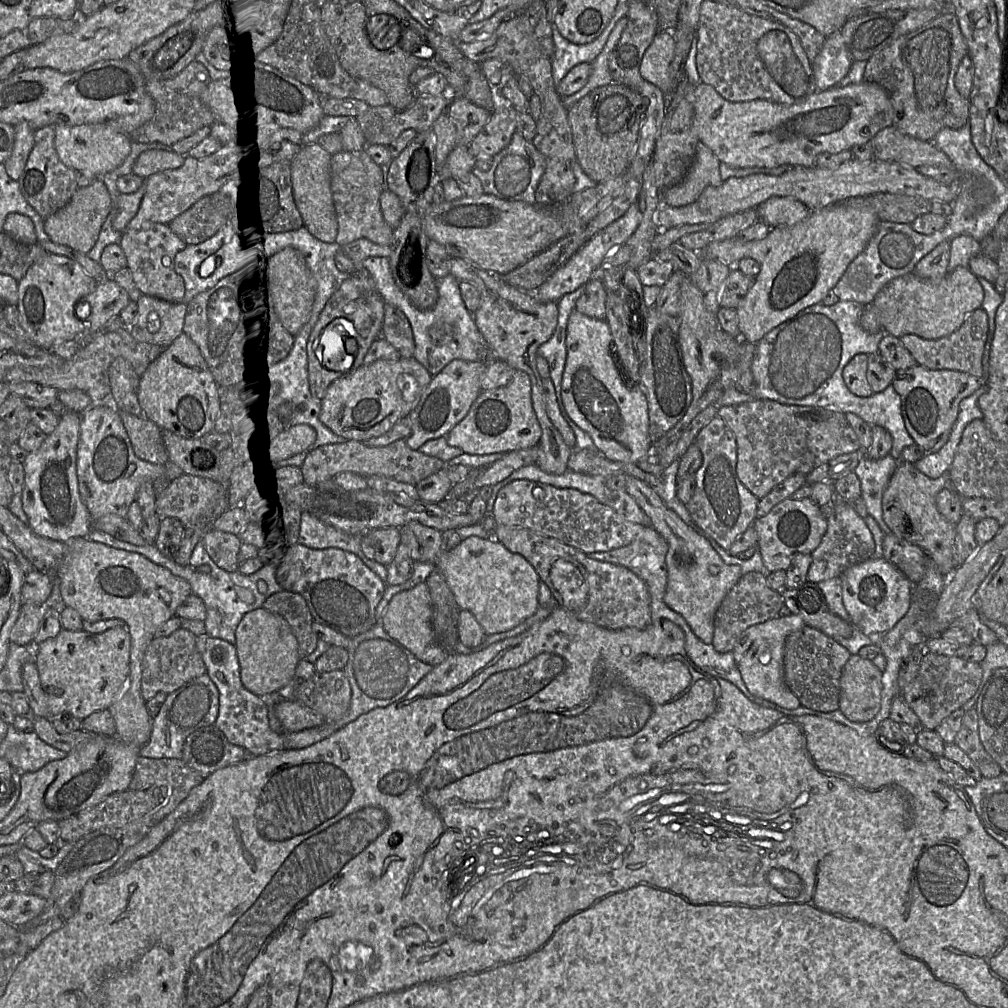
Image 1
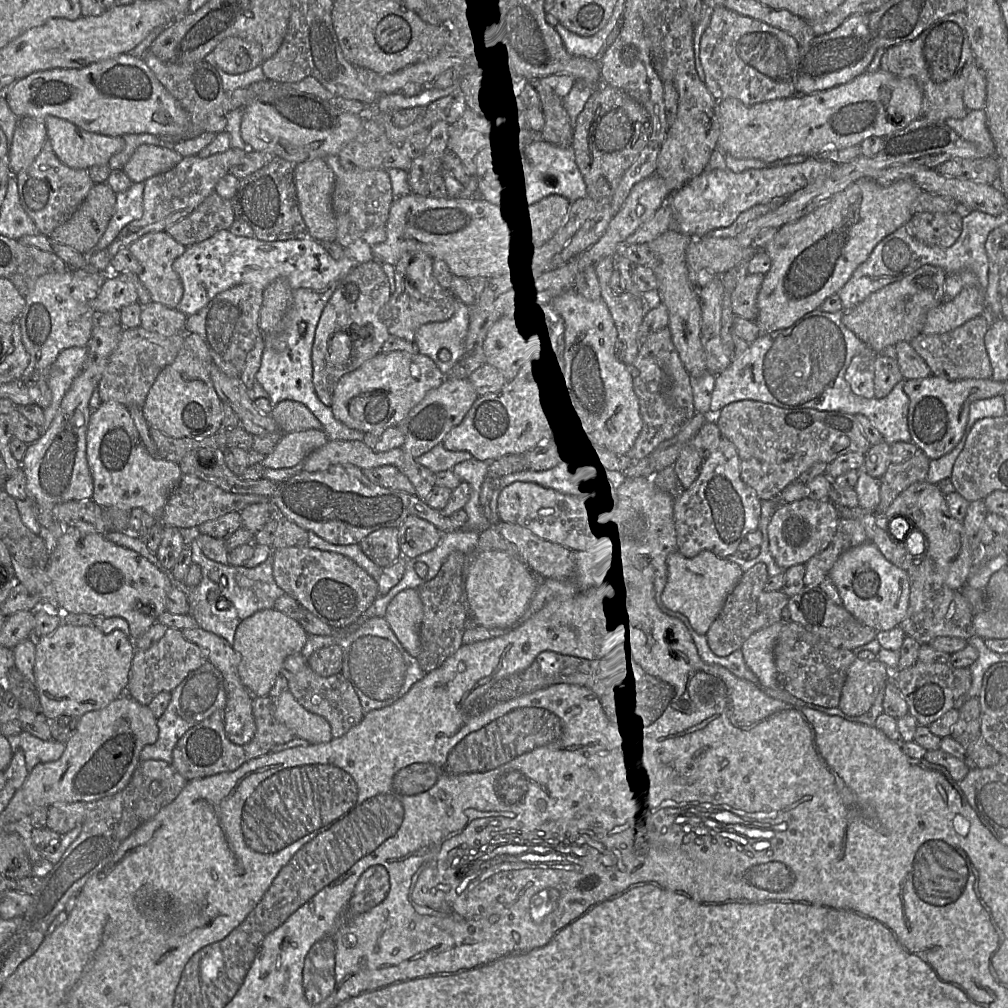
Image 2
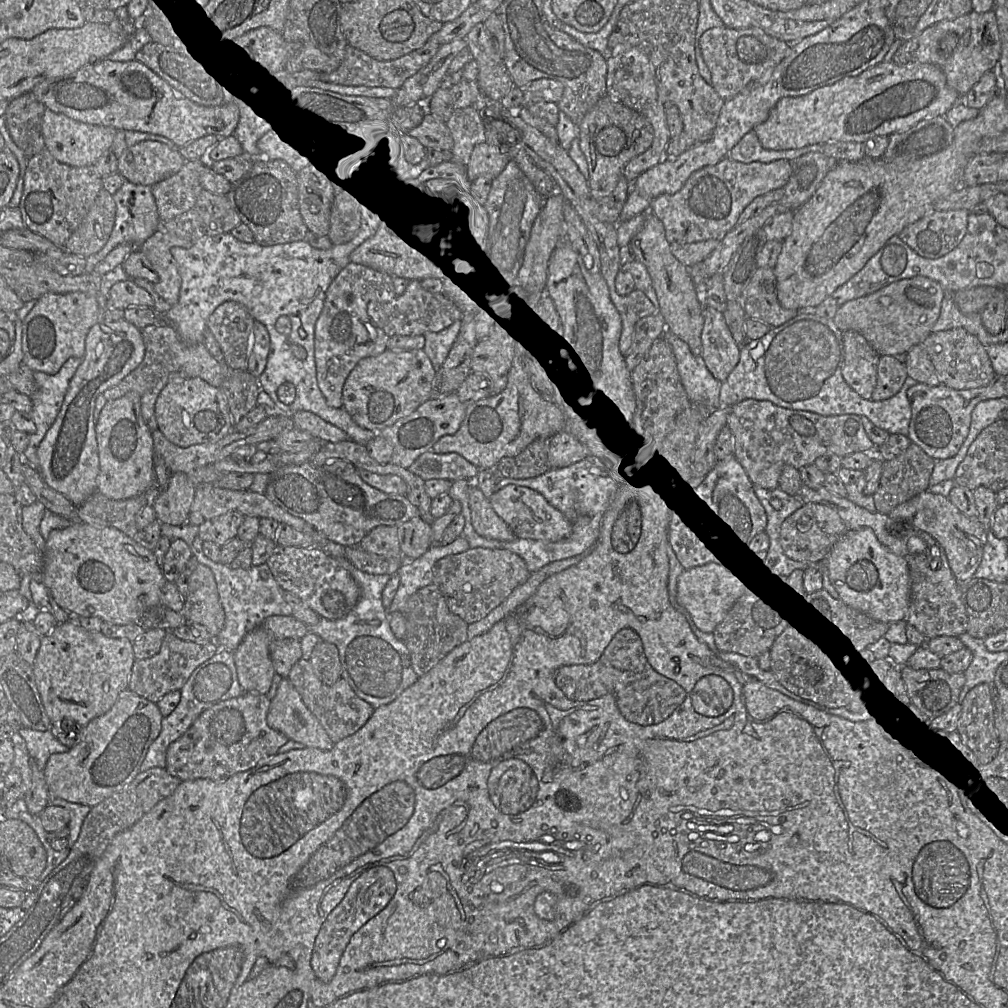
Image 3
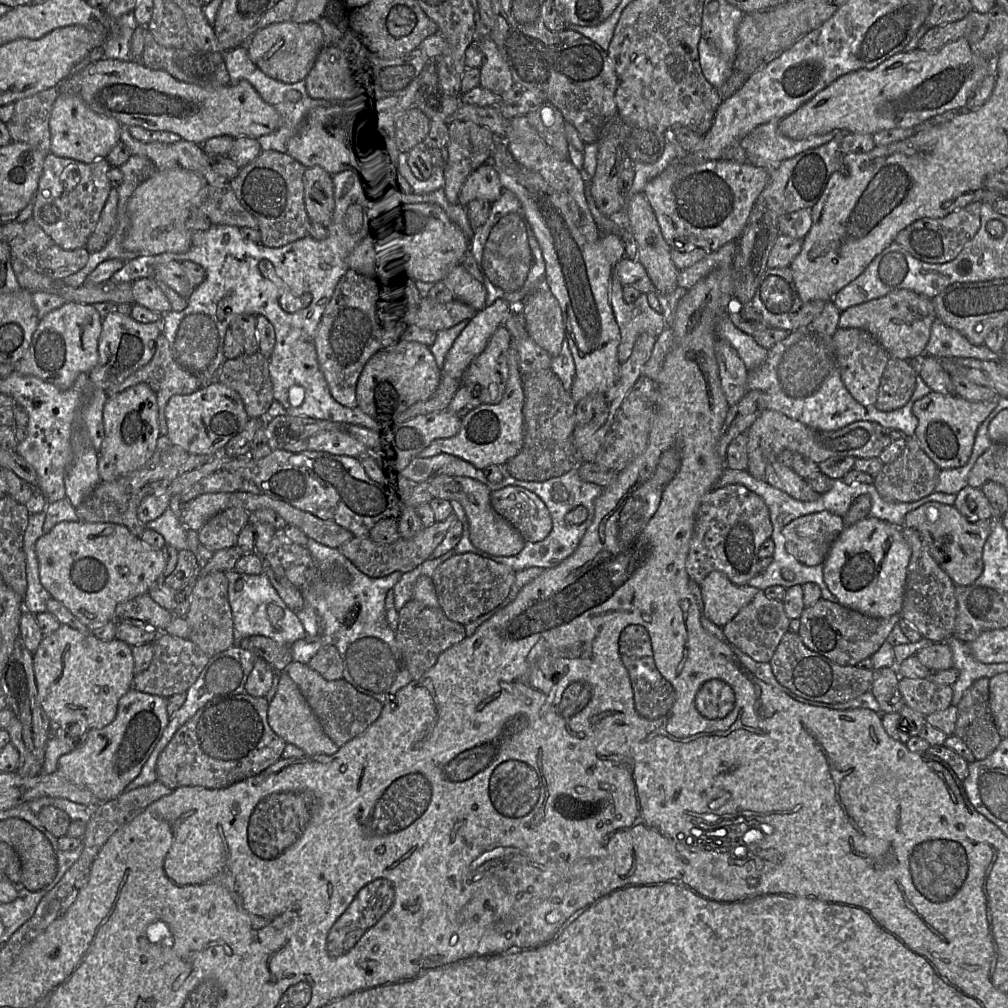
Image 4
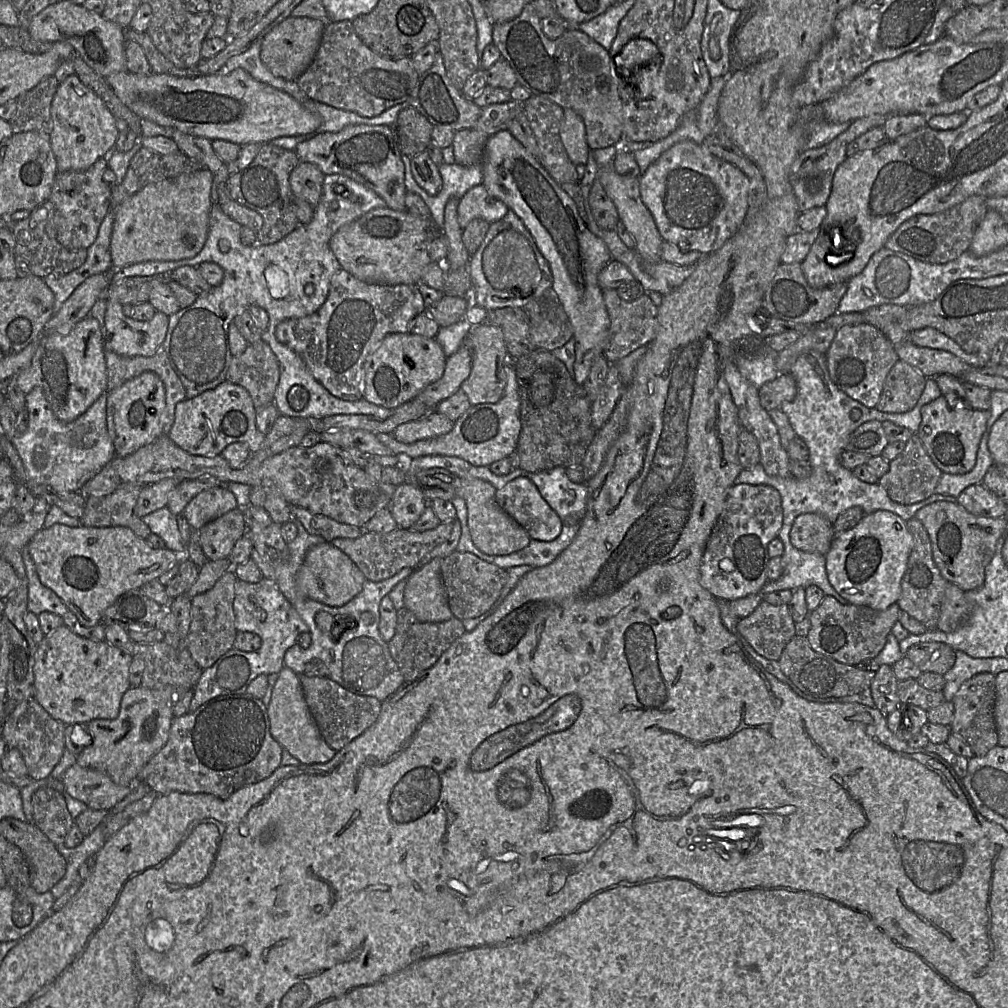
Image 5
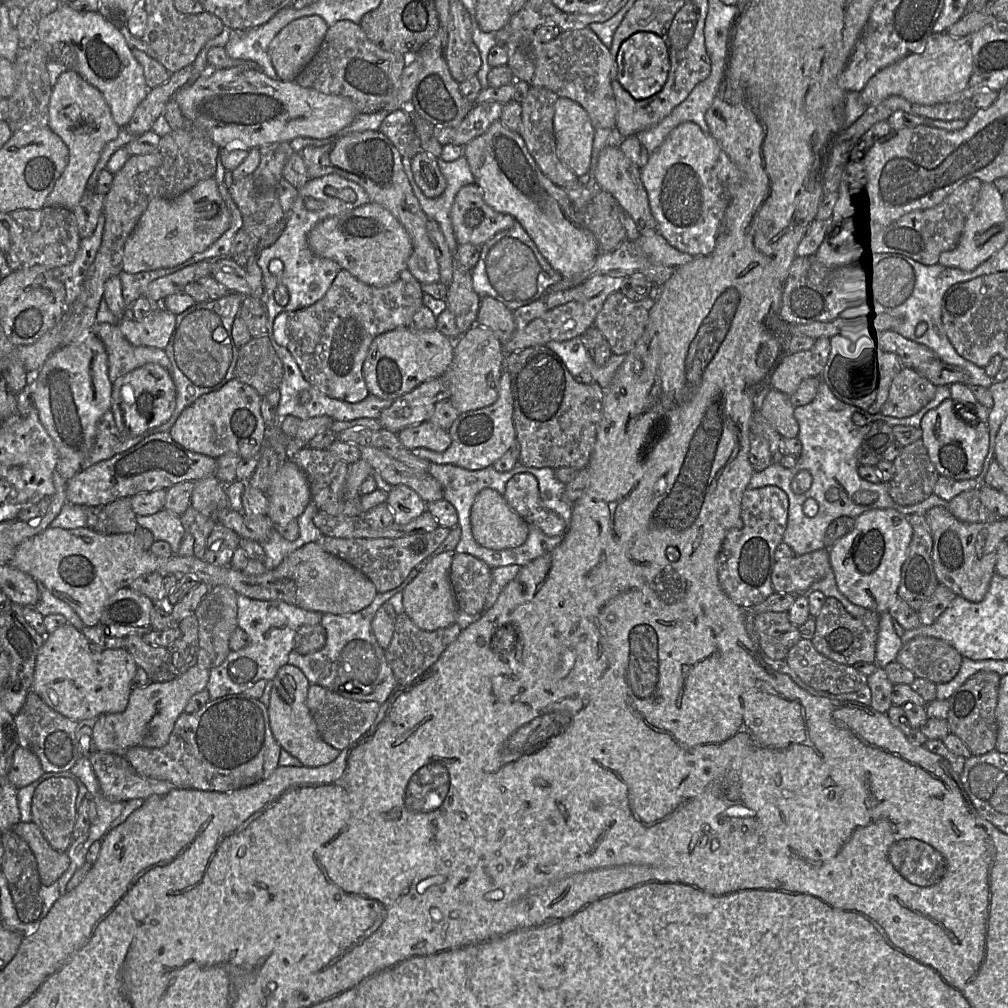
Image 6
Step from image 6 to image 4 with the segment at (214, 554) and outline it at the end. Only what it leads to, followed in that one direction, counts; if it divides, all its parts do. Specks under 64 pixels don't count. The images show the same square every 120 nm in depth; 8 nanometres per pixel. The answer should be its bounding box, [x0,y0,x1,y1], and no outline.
[197,507,249,552]

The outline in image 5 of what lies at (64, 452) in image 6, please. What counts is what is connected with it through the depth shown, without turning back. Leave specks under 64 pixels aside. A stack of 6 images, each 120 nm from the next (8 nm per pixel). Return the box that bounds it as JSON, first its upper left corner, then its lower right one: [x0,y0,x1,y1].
[15,316,107,422]

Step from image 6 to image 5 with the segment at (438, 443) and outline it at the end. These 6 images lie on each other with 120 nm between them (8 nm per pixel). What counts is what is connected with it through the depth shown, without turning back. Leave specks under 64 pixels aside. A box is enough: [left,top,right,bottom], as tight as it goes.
[392,410,454,444]

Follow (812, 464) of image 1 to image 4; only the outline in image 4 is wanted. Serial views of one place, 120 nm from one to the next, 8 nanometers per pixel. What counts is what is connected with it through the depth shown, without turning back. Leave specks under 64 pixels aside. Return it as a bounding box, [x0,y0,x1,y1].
[745,409,885,480]

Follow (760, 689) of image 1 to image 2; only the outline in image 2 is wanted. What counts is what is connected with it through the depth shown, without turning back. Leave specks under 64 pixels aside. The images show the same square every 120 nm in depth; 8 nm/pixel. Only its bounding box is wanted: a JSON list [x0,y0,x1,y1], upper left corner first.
[741,621,785,688]

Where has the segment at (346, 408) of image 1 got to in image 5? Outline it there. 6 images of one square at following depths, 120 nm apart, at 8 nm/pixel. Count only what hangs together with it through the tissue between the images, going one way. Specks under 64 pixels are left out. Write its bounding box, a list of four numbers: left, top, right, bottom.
[362,333,447,409]

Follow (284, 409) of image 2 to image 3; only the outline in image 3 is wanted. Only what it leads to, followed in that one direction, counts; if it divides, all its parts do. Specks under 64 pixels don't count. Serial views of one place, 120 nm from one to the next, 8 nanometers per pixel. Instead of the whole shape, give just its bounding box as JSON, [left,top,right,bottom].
[291,411,349,443]

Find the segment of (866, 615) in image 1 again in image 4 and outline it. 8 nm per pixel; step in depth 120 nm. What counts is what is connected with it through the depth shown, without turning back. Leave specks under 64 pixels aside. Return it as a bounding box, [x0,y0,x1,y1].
[823,516,911,617]

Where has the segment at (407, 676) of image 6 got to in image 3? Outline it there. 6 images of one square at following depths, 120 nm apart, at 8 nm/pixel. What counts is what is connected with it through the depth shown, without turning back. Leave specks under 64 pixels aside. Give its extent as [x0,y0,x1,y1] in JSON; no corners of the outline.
[403,584,468,677]

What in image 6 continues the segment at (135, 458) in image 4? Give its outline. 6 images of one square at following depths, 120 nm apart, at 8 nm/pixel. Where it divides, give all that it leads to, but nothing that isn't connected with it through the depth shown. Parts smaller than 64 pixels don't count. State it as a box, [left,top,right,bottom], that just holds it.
[111,363,176,437]

